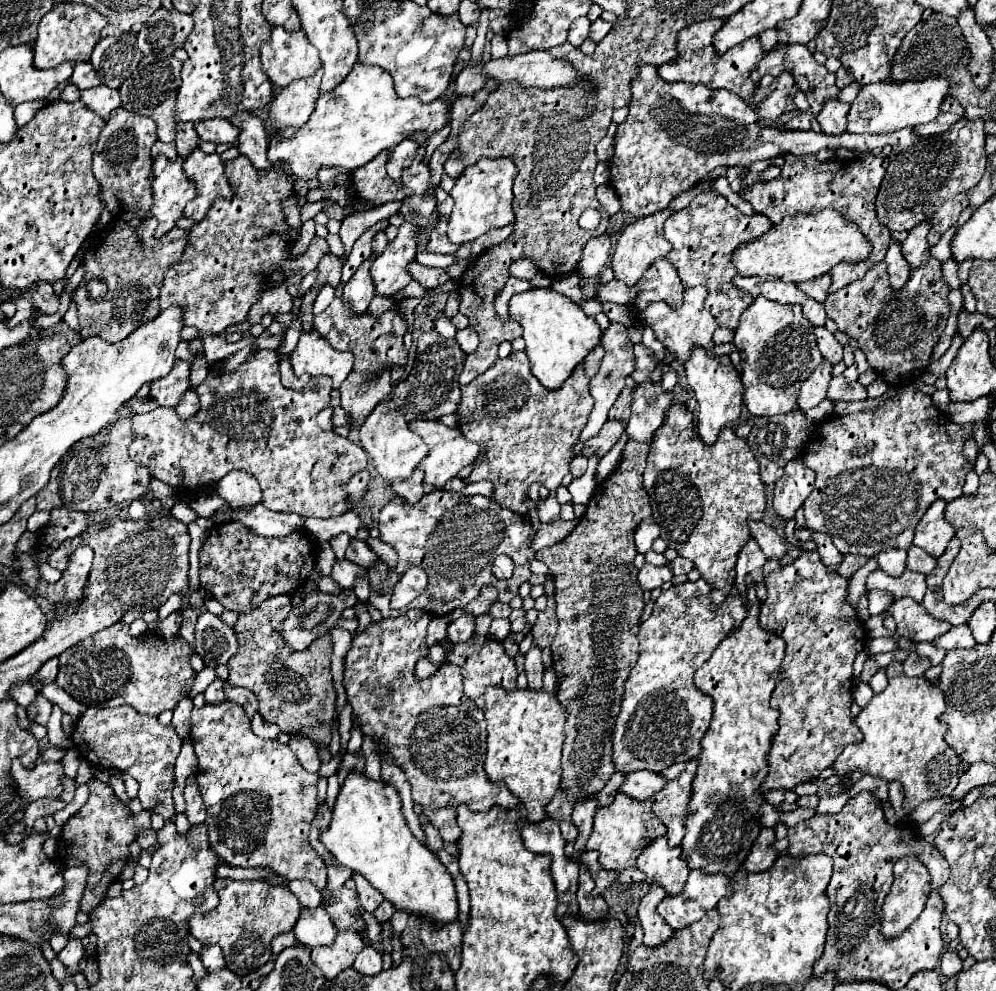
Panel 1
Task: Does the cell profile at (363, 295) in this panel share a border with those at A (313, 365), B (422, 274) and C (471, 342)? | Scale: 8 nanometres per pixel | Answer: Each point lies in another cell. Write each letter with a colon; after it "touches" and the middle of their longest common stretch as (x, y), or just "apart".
A: apart
B: apart
C: apart

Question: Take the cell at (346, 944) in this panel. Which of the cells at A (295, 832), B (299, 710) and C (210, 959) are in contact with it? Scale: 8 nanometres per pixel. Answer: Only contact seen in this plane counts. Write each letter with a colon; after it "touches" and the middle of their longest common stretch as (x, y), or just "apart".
A: apart
B: apart
C: apart

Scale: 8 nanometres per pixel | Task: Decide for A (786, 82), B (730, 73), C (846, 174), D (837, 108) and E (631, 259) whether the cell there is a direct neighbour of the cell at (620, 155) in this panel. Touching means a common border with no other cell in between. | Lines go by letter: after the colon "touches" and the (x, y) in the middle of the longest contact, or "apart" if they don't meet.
A: touches (764, 125)
B: touches (700, 83)
C: touches (799, 155)
D: touches (833, 133)
E: touches (652, 212)

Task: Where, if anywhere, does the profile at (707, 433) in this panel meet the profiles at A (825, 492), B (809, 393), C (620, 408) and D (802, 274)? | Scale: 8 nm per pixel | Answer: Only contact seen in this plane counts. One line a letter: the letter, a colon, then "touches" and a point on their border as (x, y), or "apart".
A: apart
B: apart
C: apart
D: apart

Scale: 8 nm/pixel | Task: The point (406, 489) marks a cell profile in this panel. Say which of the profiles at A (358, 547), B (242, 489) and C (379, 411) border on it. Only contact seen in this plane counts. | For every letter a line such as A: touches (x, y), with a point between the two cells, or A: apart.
A: apart
B: apart
C: touches (405, 478)

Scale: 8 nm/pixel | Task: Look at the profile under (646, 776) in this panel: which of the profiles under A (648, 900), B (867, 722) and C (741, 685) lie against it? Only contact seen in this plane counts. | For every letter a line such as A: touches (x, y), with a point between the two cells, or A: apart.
A: apart
B: apart
C: apart

